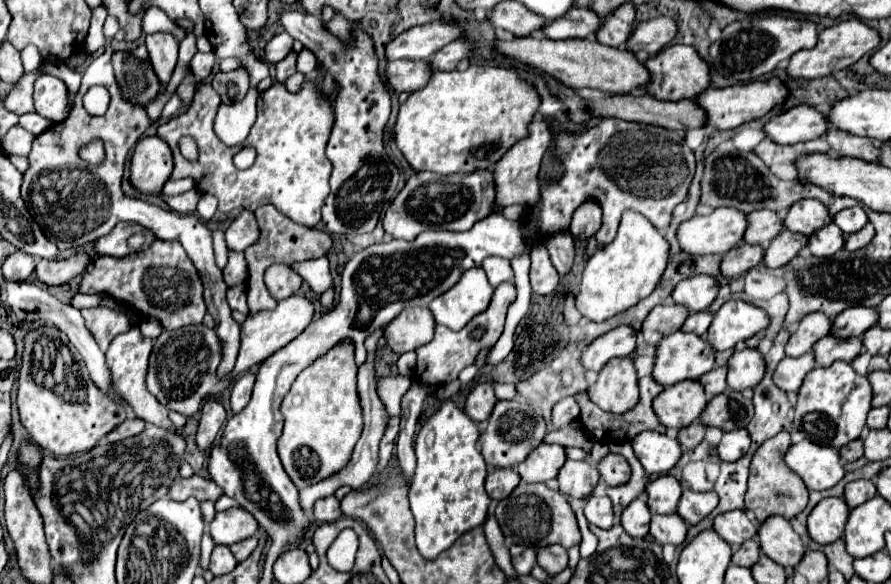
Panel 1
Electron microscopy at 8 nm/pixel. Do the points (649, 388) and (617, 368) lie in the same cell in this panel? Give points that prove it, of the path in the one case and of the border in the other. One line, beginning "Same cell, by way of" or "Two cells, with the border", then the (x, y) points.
Two cells, with the border (586, 390), (588, 399), (598, 405), (600, 409), (621, 415), (638, 404), (640, 398), (639, 380)

